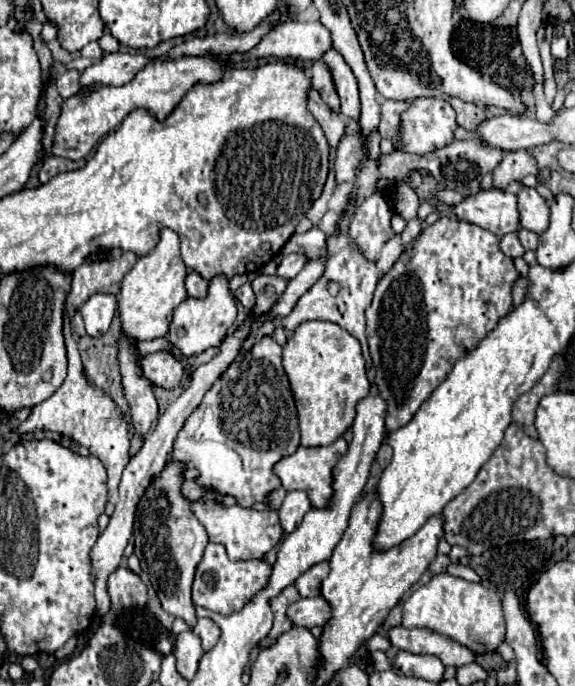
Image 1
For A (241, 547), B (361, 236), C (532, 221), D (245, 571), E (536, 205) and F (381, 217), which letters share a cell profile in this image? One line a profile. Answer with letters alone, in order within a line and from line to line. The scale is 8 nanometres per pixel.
A
B F
C E
D

